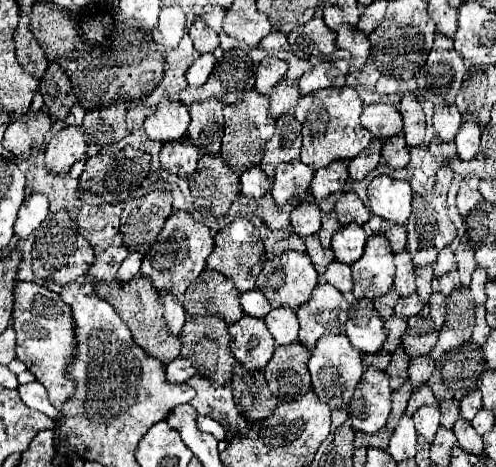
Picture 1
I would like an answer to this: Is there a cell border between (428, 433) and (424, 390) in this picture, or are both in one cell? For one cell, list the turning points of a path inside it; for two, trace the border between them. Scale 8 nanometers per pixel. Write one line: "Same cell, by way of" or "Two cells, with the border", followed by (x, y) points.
Two cells, with the border (412, 416), (413, 413), (415, 413), (415, 411), (419, 409), (419, 407), (422, 407), (423, 405), (432, 405), (433, 403), (437, 403)

